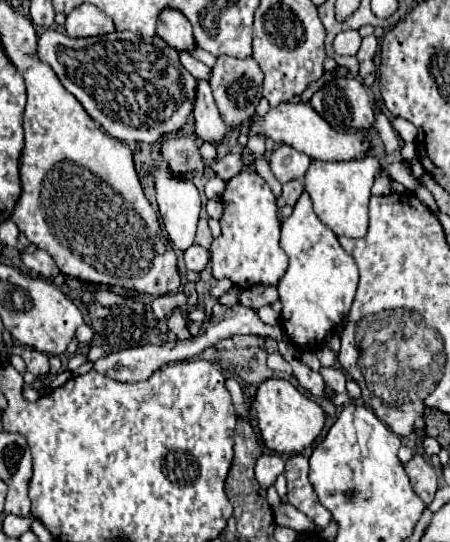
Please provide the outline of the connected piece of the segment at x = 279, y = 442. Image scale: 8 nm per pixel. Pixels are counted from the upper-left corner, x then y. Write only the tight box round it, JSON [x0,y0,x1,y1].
[254,379,326,453]

